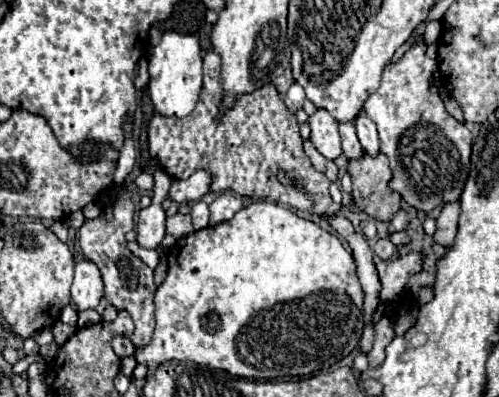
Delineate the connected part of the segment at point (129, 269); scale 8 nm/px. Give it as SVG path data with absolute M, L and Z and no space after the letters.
M118 197L110 207L102 209L100 217L84 221L78 229L78 241L86 259L90 259L102 273L104 281L104 299L114 305L118 311L128 311L136 329L130 335L134 347L146 347L152 341L154 333L154 291L156 285L152 281L152 269L138 259L126 241L126 233L134 229L134 203L130 197Z

